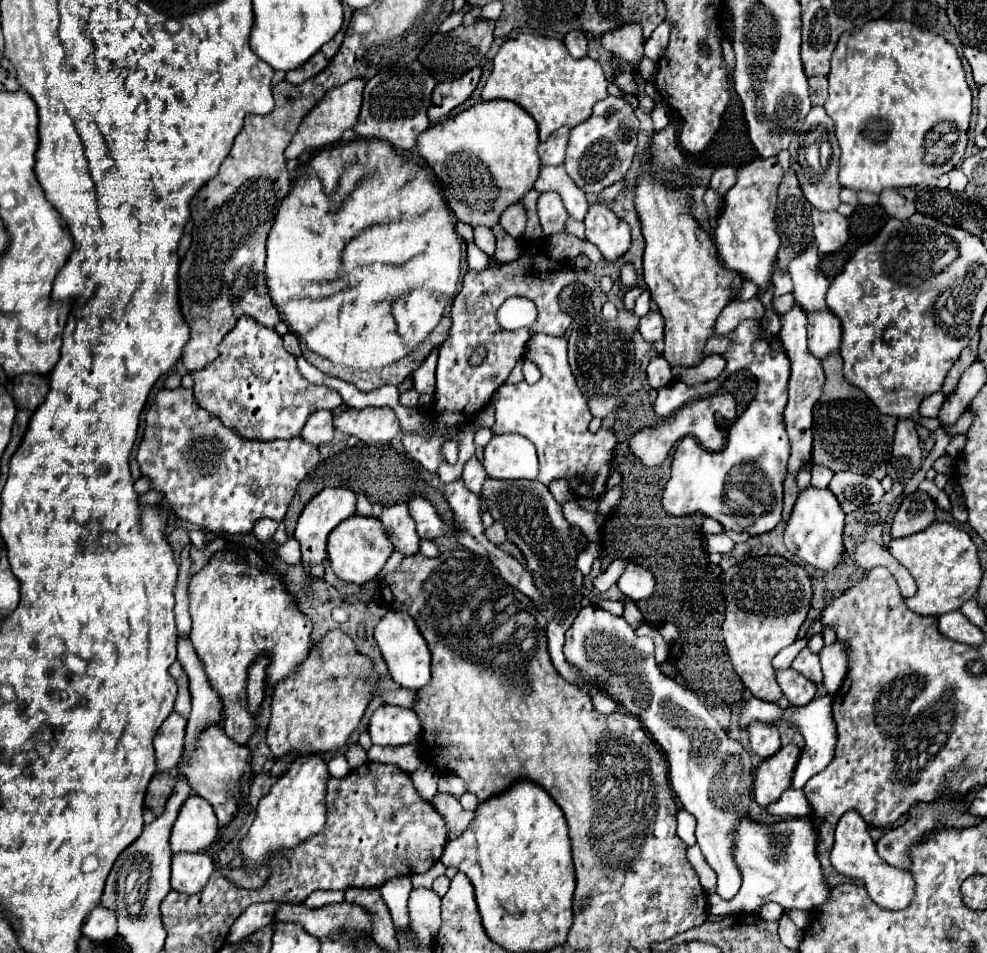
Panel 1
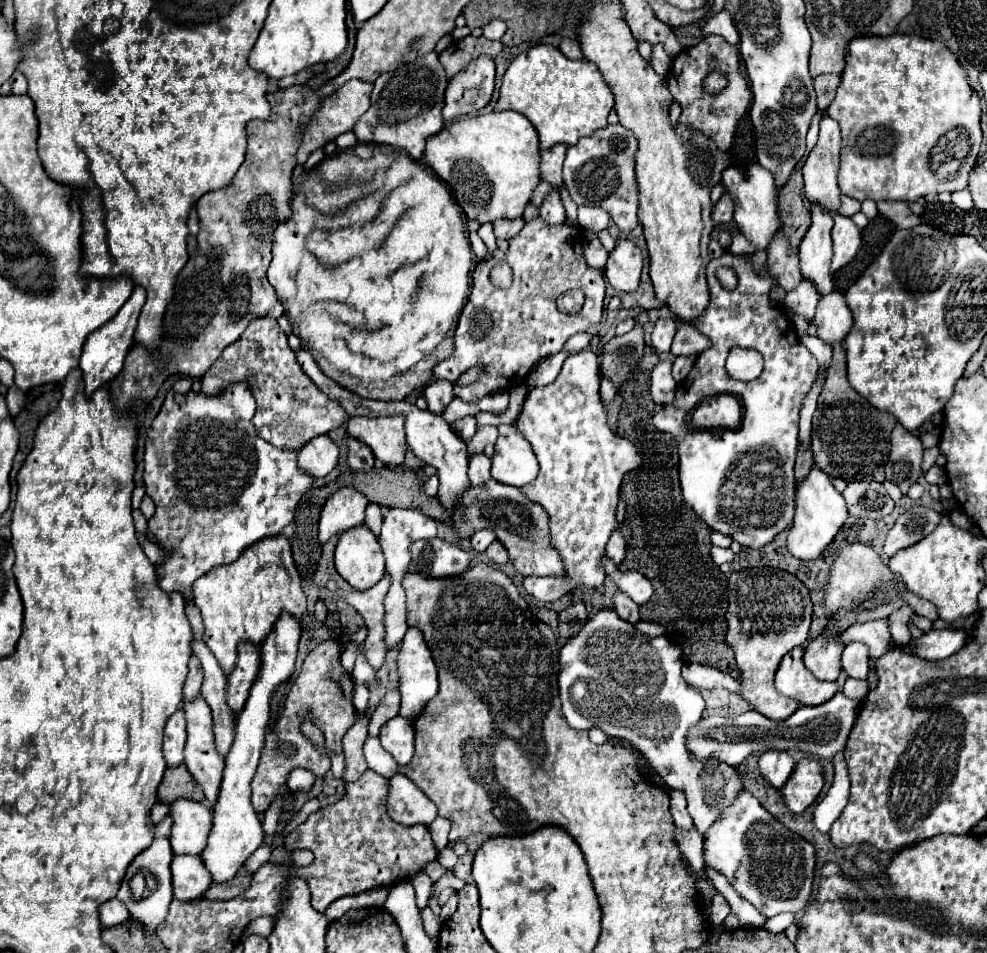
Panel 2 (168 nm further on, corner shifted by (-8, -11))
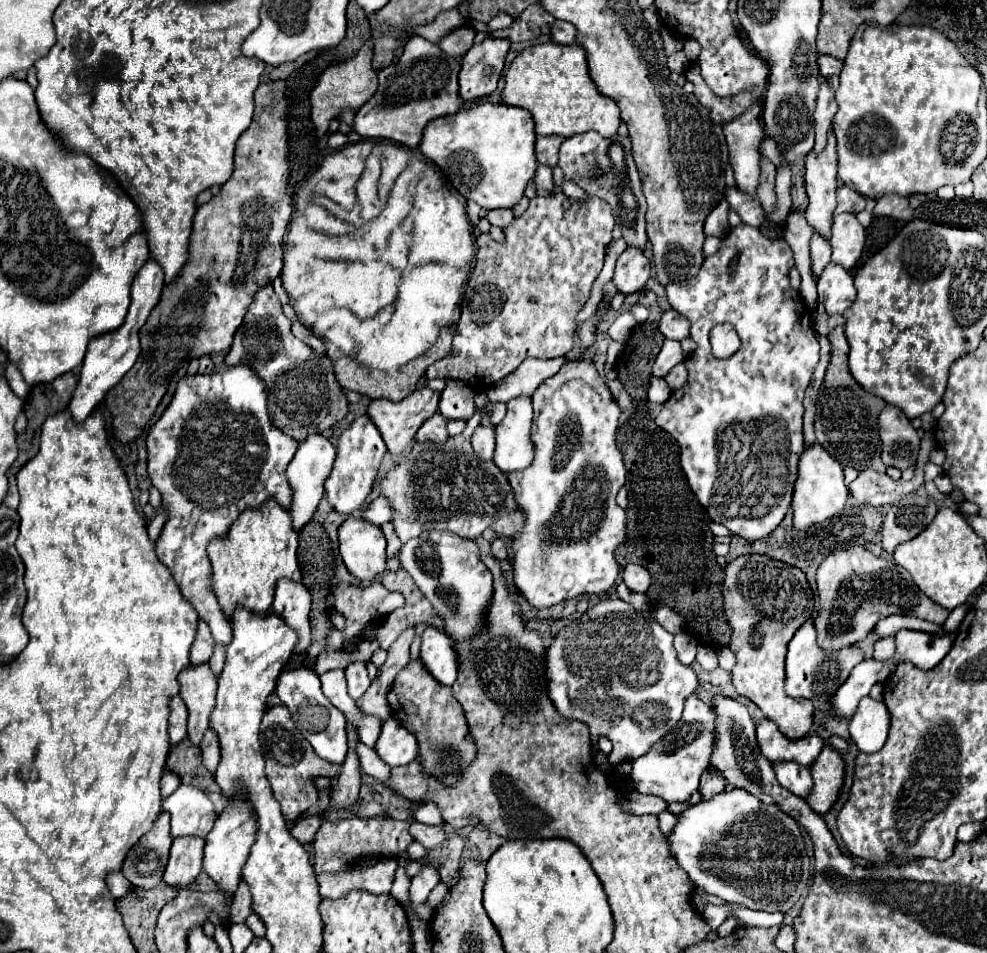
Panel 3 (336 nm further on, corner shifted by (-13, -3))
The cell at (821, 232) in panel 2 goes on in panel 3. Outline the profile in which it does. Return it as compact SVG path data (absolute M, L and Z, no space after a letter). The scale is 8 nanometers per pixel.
M828 132L828 144L822 154L810 152L806 156L806 192L810 204L806 208L806 220L814 234L822 238L832 236L832 218L836 210L836 138Z

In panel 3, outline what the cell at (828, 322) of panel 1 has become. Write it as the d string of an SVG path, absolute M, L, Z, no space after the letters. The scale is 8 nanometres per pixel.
M830 262L818 280L818 296L826 314L844 314L844 310L848 310L856 298L856 288L850 272Z

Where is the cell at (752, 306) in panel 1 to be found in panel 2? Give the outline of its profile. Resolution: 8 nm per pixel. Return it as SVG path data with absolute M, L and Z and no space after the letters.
M679 324L679 330L671 346L671 354L673 356L697 356L707 346L711 346L711 340L703 338L701 334L695 334L691 324Z

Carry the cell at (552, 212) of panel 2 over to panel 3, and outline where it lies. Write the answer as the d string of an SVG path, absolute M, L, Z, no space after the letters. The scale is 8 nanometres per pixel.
M538 166L536 170L536 190L538 196L548 196L554 194L554 182L552 182L552 170L548 166Z

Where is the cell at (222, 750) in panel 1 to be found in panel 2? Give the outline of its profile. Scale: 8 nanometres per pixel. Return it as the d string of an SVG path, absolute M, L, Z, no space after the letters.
M201 694L193 700L183 700L183 712L187 718L187 744L185 744L185 764L189 768L189 772L193 774L193 778L197 780L197 784L203 788L207 800L211 804L215 804L219 786L221 786L221 776L223 776L223 758L219 756L219 752L215 750L213 738L211 738L211 708L207 706L207 702L201 698Z

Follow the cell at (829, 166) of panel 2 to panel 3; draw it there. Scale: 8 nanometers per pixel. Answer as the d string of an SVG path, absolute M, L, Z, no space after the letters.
M822 78L818 100L816 100L816 112L814 112L814 122L816 122L816 144L814 144L814 152L816 154L820 154L820 150L824 150L826 136L828 136L828 130L832 128L832 118L834 118L836 110L838 110L838 104L834 100L834 94L828 88L828 80Z

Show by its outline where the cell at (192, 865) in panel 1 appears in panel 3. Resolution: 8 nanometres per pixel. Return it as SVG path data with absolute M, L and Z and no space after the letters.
M176 838L170 848L170 860L164 882L174 888L188 888L202 874L204 838Z

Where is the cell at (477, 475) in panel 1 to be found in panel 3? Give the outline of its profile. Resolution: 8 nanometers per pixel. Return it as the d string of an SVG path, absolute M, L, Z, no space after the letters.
M480 426L472 436L472 448L474 448L474 454L480 460L484 460L484 462L492 460L492 454L494 454L494 428Z

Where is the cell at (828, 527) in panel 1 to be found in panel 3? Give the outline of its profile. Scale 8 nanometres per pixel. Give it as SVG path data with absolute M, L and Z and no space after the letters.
M814 444L804 450L798 464L798 480L794 486L794 498L792 498L792 510L794 510L794 528L796 530L808 530L810 526L822 524L828 518L840 514L846 506L848 488L844 484L842 466L838 460L834 460L820 444Z

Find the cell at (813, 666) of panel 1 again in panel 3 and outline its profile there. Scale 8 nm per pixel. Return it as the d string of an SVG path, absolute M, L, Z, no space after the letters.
M852 546L828 554L818 568L816 582L820 610L814 626L818 632L818 646L828 652L842 650L844 646L864 640L874 624L890 614L910 614L934 624L942 624L950 614L940 604L922 594L898 564L876 556L866 546Z

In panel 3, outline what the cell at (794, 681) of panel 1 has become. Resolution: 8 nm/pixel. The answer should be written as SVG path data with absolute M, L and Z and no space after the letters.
M806 622L790 640L786 654L786 694L792 698L808 698L816 704L828 702L834 692L846 682L850 670L860 664L862 650L856 646L848 646L838 652L824 652L816 646L816 630L812 622Z

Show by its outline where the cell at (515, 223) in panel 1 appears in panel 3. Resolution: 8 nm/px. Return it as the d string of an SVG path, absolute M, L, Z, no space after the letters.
M490 210L486 214L486 220L492 226L500 226L500 228L508 228L508 224L514 220L514 212L512 210Z

